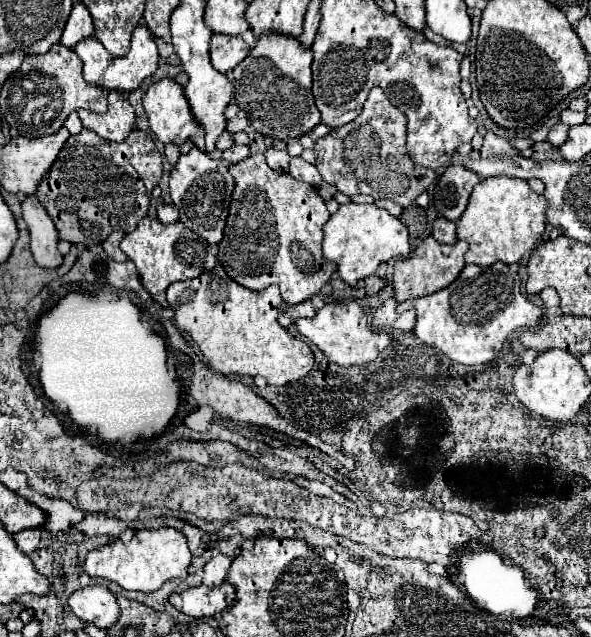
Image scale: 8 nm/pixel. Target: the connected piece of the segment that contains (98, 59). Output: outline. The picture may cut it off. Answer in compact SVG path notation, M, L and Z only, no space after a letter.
M143 23L135 27L133 37L131 37L131 51L125 57L109 55L109 51L105 51L95 37L83 39L81 43L77 43L77 47L73 51L83 61L83 77L85 77L85 81L93 83L93 85L99 85L99 87L105 87L109 91L135 91L143 83L143 79L147 79L147 77L151 77L155 73L157 63L159 63L157 45L153 41L153 35L149 33L149 29Z

